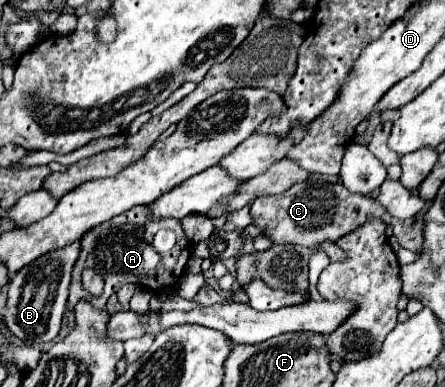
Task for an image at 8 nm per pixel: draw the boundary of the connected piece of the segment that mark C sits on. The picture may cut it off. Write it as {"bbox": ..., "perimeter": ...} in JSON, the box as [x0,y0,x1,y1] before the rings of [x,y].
{"bbox":[251,181,423,253],"perimeter":[[[303,181],[289,187],[285,193],[271,195],[271,197],[257,197],[251,203],[251,217],[253,217],[253,225],[257,225],[269,239],[273,239],[273,243],[295,243],[295,245],[303,245],[311,249],[319,247],[319,243],[323,241],[335,243],[339,237],[363,225],[369,217],[377,217],[391,227],[401,223],[401,241],[399,241],[401,247],[411,249],[415,253],[423,249],[423,217],[421,215],[399,221],[391,217],[375,199],[367,195],[351,193],[343,183],[321,181],[321,193],[319,193],[319,185],[311,181]]]}

